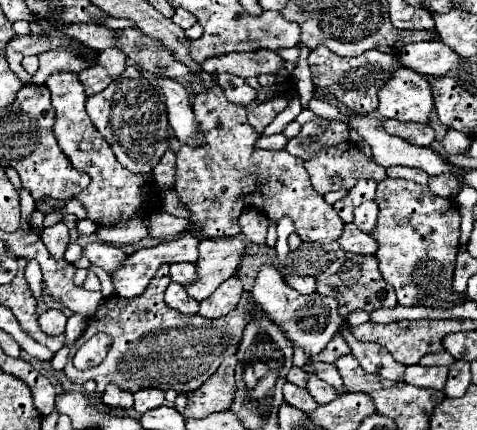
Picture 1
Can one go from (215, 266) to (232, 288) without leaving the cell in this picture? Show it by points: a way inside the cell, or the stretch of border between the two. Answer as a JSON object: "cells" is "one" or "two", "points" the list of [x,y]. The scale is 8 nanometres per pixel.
{"cells":"two","points":[[199,303],[208,298],[208,296],[211,296],[222,285],[222,282],[238,274]]}

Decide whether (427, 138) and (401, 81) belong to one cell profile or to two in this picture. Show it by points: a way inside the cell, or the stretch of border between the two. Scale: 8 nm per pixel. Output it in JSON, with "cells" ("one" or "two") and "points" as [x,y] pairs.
{"cells":"two","points":[[383,119],[391,118],[401,120],[404,122],[417,122],[418,124],[429,124]]}

